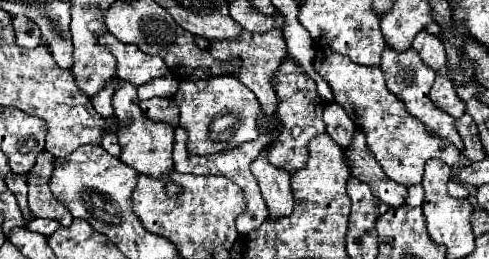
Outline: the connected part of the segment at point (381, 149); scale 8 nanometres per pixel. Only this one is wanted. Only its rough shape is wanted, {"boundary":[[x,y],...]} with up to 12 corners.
{"boundary":[[322,46],[314,68],[364,130],[390,180],[422,182],[426,160],[460,152],[388,92],[380,68]]}

